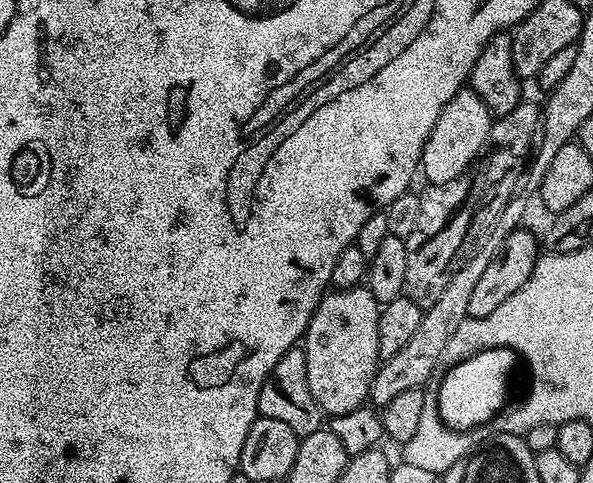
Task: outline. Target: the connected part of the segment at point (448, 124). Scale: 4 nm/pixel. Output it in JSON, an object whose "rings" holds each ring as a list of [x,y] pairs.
{"rings":[[[466,86],[443,106],[443,114],[435,122],[427,142],[423,146],[420,171],[425,172],[429,184],[446,184],[473,167],[475,161],[486,151],[489,143],[489,131],[493,125],[494,117],[483,102],[481,95]]]}

